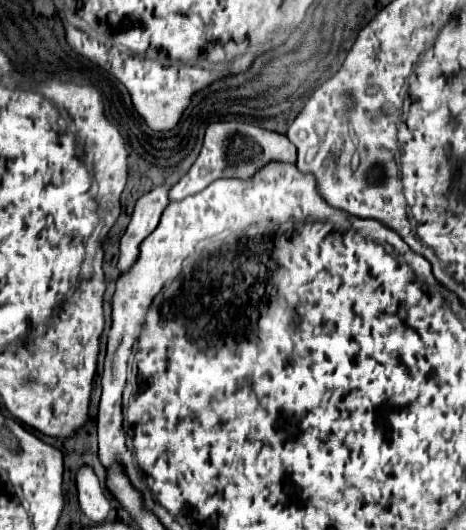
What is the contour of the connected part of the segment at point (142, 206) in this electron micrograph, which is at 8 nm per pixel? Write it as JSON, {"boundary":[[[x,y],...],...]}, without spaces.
{"boundary":[[[159,186],[137,200],[135,212],[131,216],[131,222],[129,222],[129,226],[121,238],[121,246],[119,246],[119,250],[121,250],[119,262],[117,262],[119,274],[125,274],[135,264],[141,242],[157,228],[159,218],[169,202],[167,194],[169,194],[169,186]]]}

